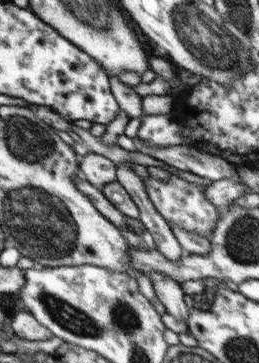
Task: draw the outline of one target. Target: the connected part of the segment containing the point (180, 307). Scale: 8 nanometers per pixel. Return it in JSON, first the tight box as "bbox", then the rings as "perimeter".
{"bbox":[147,272,189,320],"perimeter":[[[150,272],[147,274],[153,283],[153,288],[160,302],[165,306],[165,312],[172,314],[178,320],[189,319],[189,308],[184,301],[184,293],[180,283],[163,272]]]}

